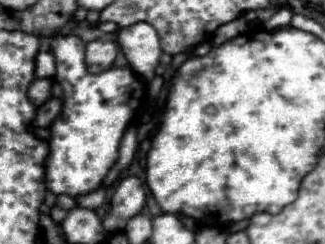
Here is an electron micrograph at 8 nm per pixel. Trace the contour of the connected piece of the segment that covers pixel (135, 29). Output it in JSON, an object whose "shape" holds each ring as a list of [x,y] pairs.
{"shape":[[[146,22],[132,24],[118,32],[118,44],[130,68],[146,80],[152,80],[162,54],[156,30]]]}

